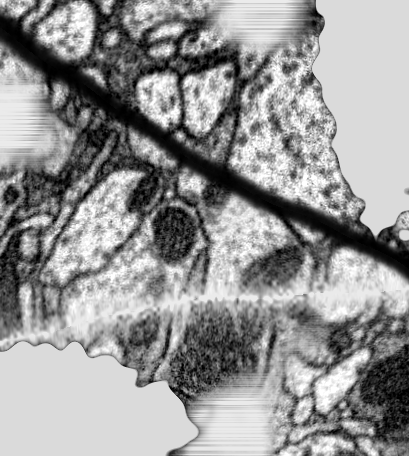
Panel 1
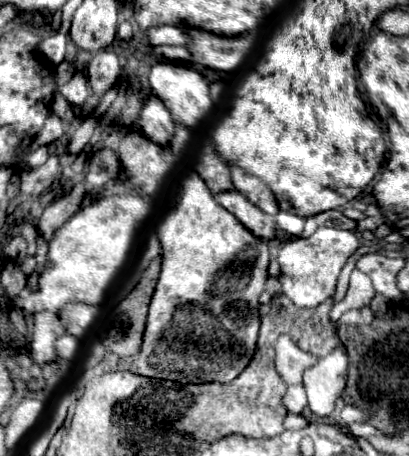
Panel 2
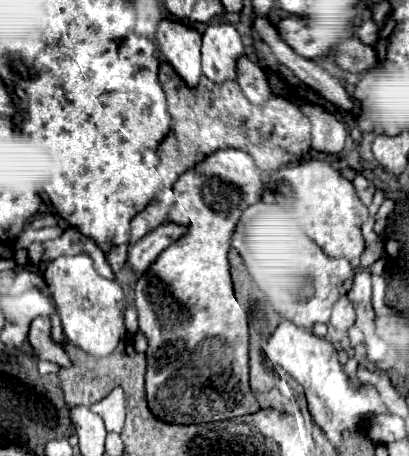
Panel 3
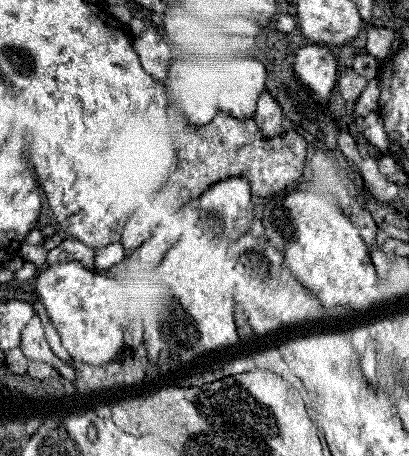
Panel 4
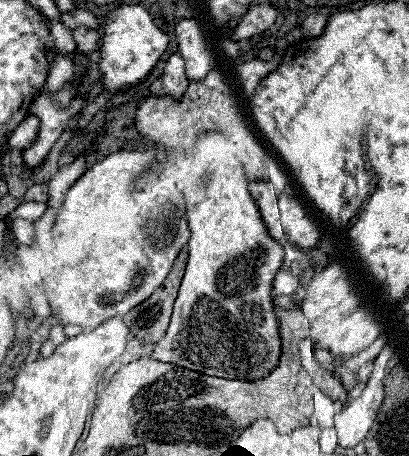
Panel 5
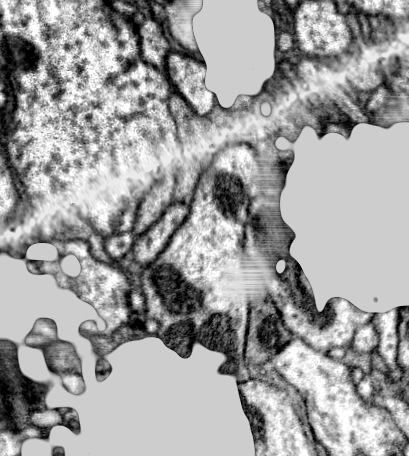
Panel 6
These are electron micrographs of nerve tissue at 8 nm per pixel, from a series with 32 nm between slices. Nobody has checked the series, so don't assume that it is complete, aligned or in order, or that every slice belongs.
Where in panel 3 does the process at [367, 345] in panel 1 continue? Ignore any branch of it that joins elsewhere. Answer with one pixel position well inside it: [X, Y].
[92, 433]

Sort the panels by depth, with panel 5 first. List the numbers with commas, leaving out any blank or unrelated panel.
5, 1, 4, 2, 6, 3

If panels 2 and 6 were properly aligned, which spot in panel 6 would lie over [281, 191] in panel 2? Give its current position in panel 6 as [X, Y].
[128, 203]

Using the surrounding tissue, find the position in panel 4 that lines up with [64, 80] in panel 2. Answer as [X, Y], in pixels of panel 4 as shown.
[365, 73]

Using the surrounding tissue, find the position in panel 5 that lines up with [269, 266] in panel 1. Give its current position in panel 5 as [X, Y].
[239, 263]

